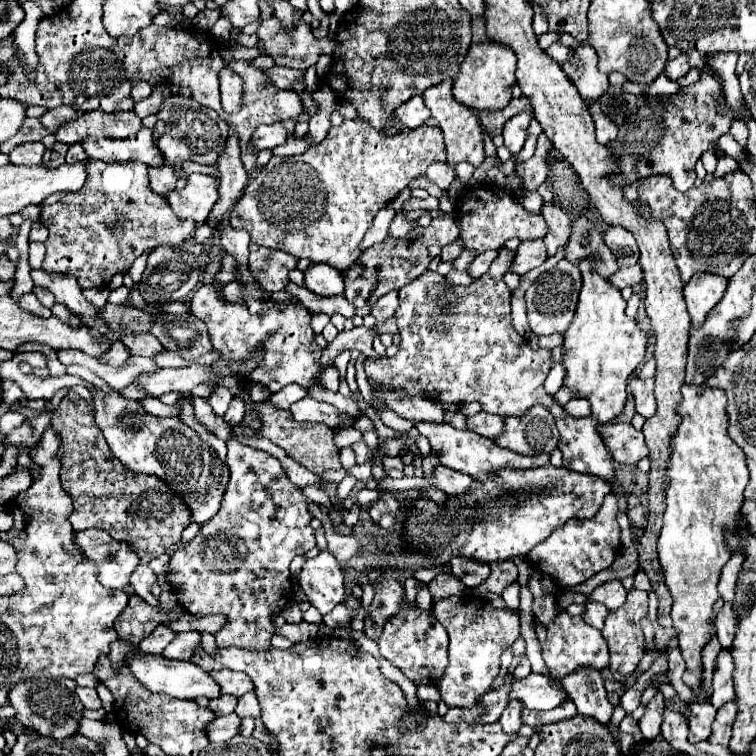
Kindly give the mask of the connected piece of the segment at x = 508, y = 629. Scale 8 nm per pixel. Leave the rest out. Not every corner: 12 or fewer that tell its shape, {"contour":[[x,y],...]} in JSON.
{"contour":[[450,596],[432,606],[450,636],[438,680],[472,708],[520,636],[518,610]]}

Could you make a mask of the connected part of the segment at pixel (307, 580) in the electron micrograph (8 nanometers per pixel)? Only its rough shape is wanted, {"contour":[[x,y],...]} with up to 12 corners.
{"contour":[[328,550],[304,562],[298,582],[328,614],[346,598],[344,574]]}

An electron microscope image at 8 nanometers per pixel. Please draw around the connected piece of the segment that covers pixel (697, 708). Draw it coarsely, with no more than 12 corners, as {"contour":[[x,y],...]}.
{"contour":[[694,702],[688,718],[688,742],[708,740],[716,708]]}

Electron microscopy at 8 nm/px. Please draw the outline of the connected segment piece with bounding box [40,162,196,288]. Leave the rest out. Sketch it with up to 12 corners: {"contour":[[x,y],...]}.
{"contour":[[146,164],[118,180],[50,194],[42,270],[82,288],[128,274],[162,244],[192,238],[148,186]]}

